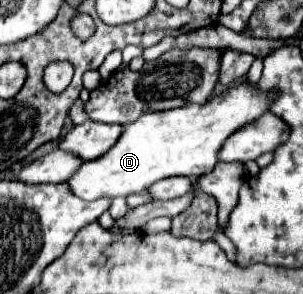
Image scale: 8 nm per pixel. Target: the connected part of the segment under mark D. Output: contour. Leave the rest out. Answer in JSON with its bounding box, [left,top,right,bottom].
[65,84,273,200]

